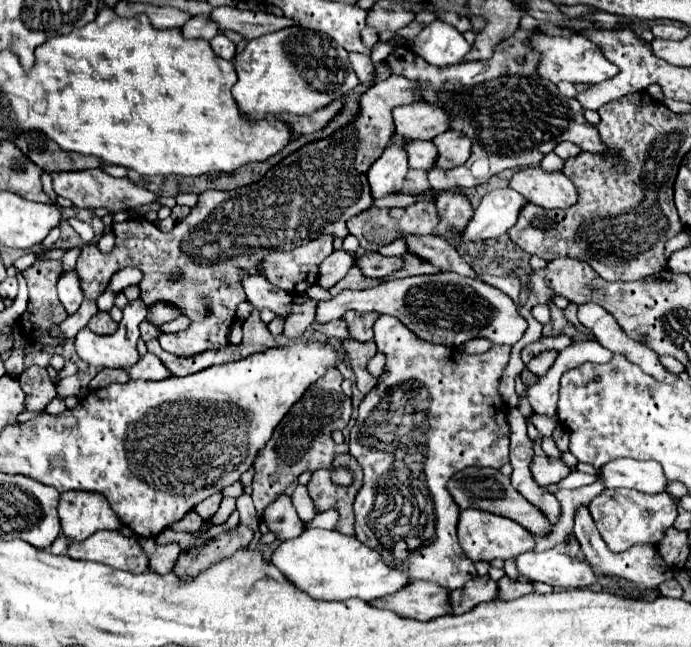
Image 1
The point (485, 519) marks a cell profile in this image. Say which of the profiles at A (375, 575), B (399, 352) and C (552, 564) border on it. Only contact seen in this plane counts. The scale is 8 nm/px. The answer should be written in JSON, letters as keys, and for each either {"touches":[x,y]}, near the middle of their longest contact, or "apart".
{"A":"apart","B":{"touches":[465,554]},"C":{"touches":[523,553]}}

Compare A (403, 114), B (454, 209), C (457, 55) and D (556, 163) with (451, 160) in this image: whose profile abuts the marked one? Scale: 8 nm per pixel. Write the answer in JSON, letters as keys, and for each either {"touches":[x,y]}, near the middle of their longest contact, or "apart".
{"A":{"touches":[439,134]},"B":"apart","C":"apart","D":"apart"}

